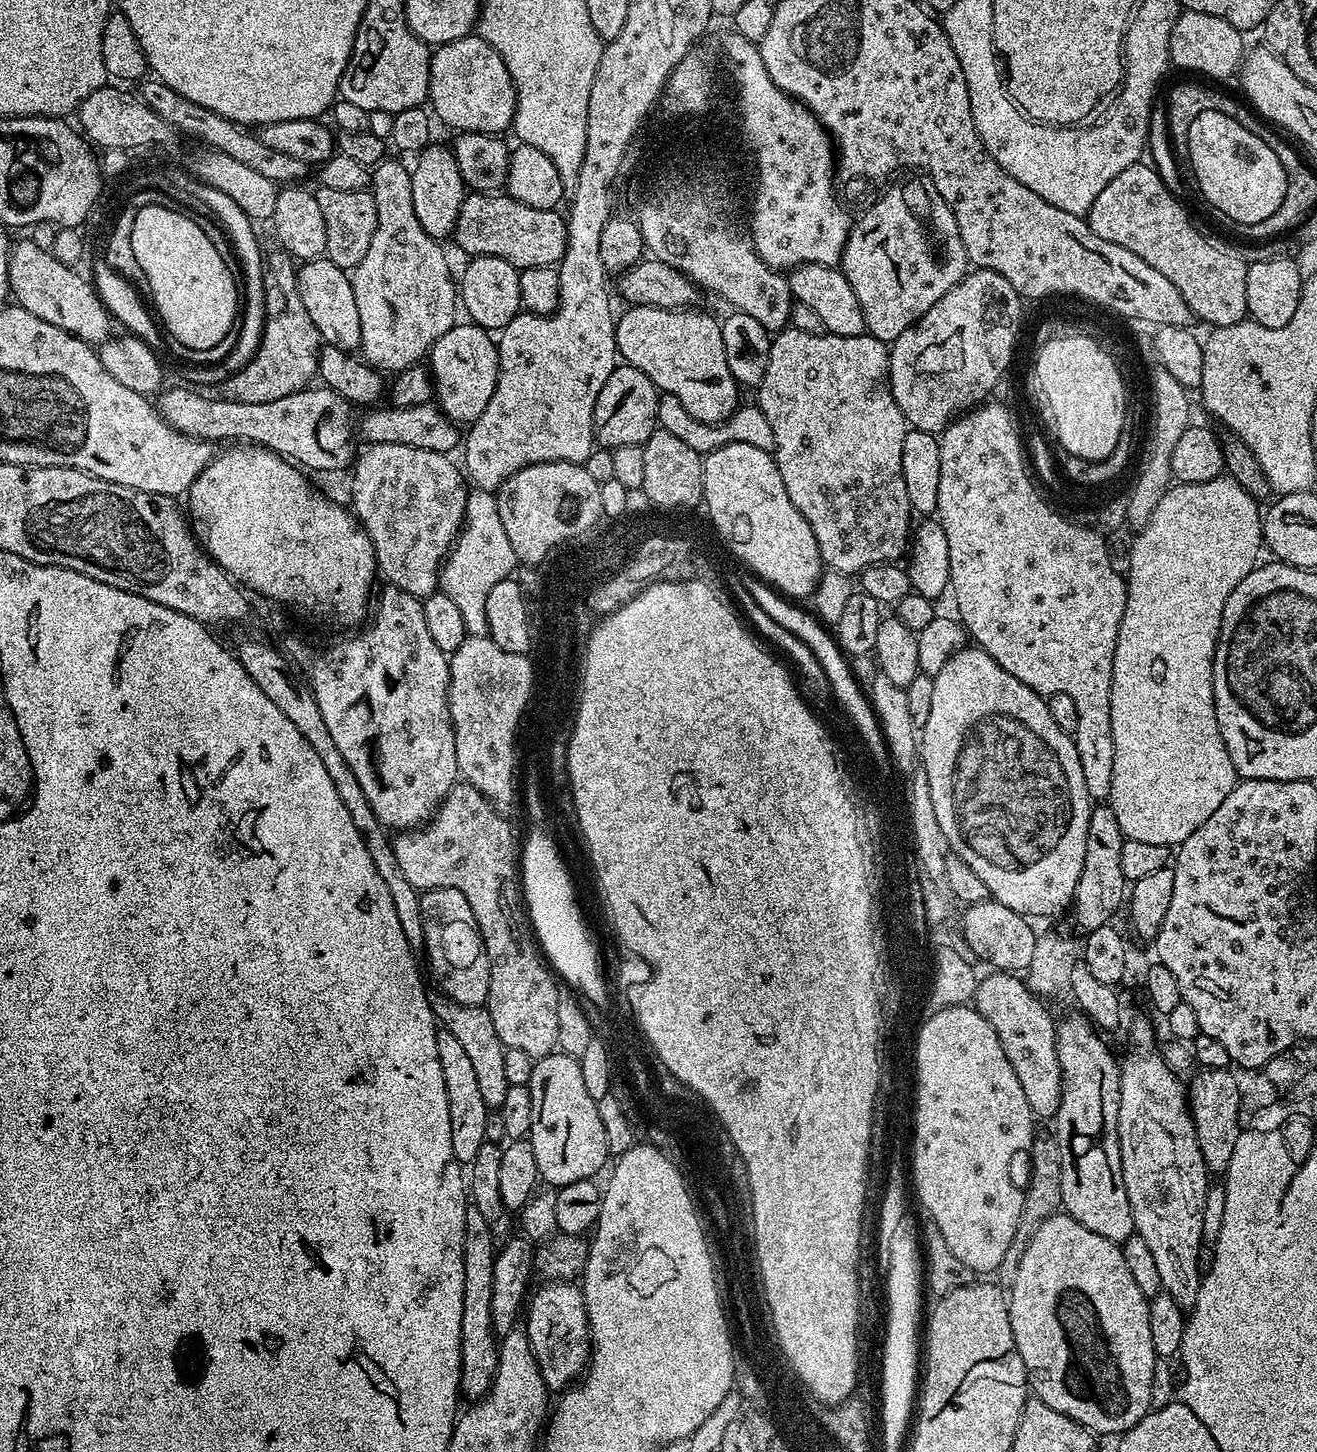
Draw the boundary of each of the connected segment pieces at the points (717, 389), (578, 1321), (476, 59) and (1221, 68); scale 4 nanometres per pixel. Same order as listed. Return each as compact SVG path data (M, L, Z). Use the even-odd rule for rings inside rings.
M638 304L627 310L629 312L619 313L616 321L616 350L623 363L642 370L661 392L674 394L694 418L707 424L720 424L730 418L741 403L741 389L734 374L730 374L730 366L726 366L721 321L708 312L683 308L651 308L648 304Z
M544 1282L541 1285L536 1293L531 1293L526 1304L528 1341L544 1385L550 1390L564 1390L588 1367L593 1349L592 1335L588 1332L588 1311L583 1291L577 1285L575 1288L575 1283Z
M469 34L439 45L432 52L427 103L432 104L435 119L448 128L456 128L457 133L504 134L512 128L516 113L516 87L498 50L479 34Z
M1185 9L1171 28L1168 43L1169 63L1174 68L1198 72L1210 78L1233 77L1243 65L1246 55L1242 36L1243 31L1230 25L1224 18Z

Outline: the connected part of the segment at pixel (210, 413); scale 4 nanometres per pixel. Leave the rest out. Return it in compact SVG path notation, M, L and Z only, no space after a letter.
M188 386L181 387L159 393L158 411L171 428L176 428L187 436L209 442L247 442L277 452L301 469L313 468L316 472L340 472L344 467L347 469L357 455L356 424L352 421L353 405L337 392L331 392L323 386L309 386L301 392L286 394L286 398L261 404L234 402L223 398L211 400L210 397L203 396L203 391Z

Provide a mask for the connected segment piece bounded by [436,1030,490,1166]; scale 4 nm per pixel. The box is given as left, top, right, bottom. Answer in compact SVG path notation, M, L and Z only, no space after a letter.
M443 1030L437 1031L438 1062L442 1062L442 1078L446 1082L446 1098L450 1106L450 1146L454 1150L454 1158L462 1166L471 1165L474 1154L482 1150L489 1139L488 1116L490 1110L486 1102L482 1102L482 1094L478 1090L478 1078L465 1053L464 1047L458 1043L454 1034Z

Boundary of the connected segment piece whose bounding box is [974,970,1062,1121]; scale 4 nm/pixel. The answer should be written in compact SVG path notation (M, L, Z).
M992 970L989 976L976 988L974 1007L994 1026L994 1034L998 1034L998 1042L1002 1042L1002 1050L1006 1050L1006 1058L1010 1066L1014 1066L1014 1074L1018 1074L1018 1082L1022 1086L1022 1094L1026 1094L1026 1102L1030 1102L1033 1117L1051 1121L1056 1115L1062 1098L1062 1078L1058 1066L1058 1050L1056 1049L1056 1025L1050 1013L1044 1009L1045 1001L1028 988L1027 983L1019 975L1011 972Z

